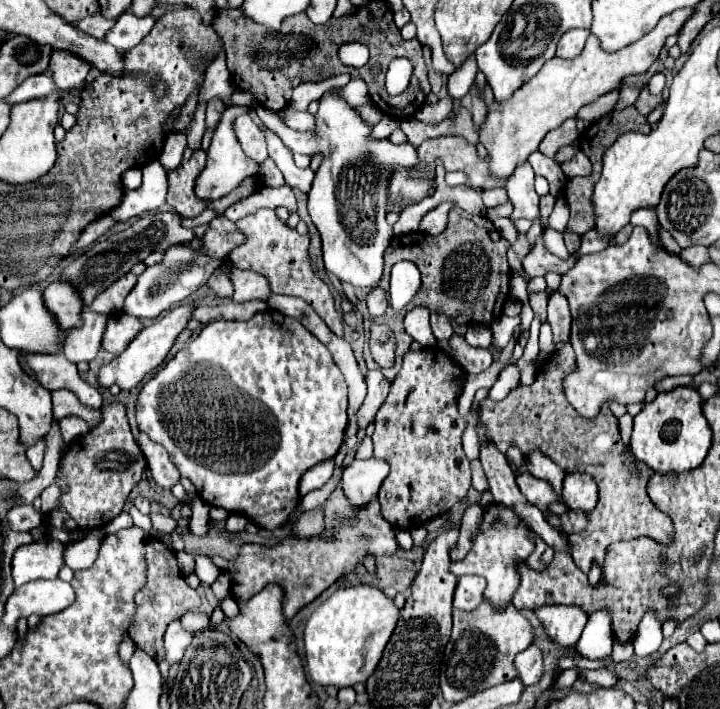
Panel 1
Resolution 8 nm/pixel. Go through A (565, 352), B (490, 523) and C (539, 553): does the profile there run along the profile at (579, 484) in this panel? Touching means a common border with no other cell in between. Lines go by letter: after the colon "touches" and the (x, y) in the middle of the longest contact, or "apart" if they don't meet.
A: touches (593, 481)
B: apart
C: apart

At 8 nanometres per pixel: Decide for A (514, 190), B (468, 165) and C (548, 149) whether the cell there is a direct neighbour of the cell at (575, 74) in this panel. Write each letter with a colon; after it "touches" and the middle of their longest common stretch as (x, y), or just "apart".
A: touches (515, 168)
B: touches (490, 171)
C: touches (553, 129)

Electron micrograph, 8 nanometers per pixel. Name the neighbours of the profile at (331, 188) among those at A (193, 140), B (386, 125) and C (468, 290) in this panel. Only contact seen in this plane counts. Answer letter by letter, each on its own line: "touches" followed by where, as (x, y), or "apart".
A: apart
B: touches (375, 137)
C: touches (382, 257)

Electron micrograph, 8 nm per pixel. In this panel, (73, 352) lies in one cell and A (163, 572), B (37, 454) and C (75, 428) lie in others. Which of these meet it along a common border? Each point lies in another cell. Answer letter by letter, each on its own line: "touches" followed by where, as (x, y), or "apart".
A: apart
B: apart
C: apart

